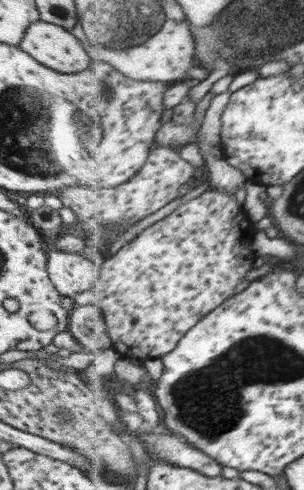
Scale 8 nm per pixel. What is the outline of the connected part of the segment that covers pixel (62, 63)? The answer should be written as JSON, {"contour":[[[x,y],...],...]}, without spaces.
{"contour":[[[41,20],[31,22],[25,29],[18,47],[39,64],[58,73],[85,70],[90,61],[75,36]]]}

